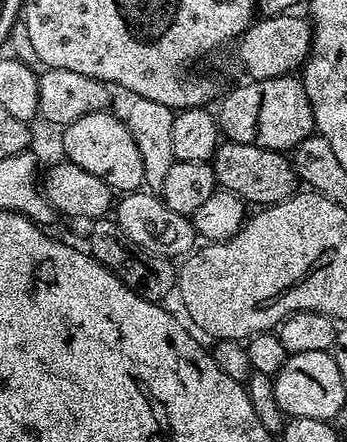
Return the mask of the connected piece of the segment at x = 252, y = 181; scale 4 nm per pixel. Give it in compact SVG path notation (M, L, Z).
M224 140L218 144L212 157L213 172L222 190L237 194L248 204L257 207L270 207L294 194L297 178L292 162L284 152L263 149L253 143L235 143Z

